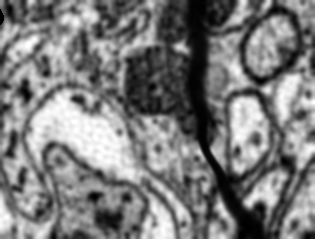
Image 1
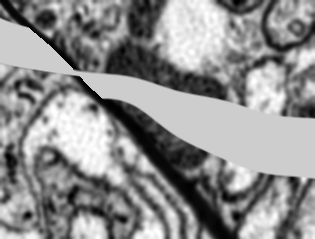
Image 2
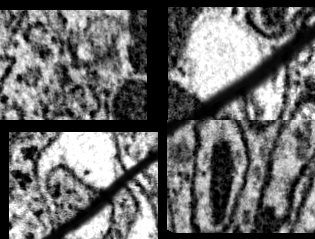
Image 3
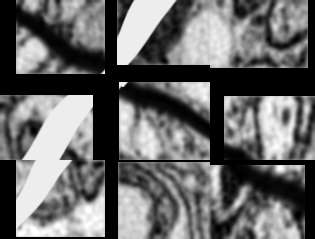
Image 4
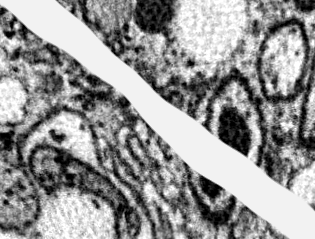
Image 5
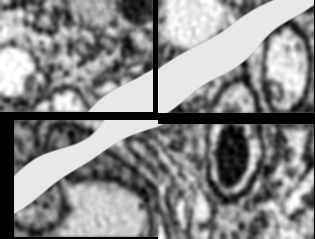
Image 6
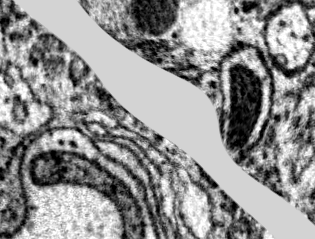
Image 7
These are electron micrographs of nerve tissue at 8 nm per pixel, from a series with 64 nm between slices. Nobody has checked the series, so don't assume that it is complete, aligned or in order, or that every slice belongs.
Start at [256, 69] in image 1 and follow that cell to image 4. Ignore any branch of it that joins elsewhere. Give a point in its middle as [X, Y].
[293, 14]

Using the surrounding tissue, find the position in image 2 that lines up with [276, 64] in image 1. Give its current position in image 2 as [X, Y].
[293, 45]

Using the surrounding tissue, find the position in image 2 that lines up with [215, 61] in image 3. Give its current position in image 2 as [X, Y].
[186, 30]

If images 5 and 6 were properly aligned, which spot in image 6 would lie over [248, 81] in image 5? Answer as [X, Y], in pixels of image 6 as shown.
[251, 102]

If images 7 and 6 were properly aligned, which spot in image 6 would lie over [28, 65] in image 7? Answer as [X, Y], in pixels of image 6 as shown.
[38, 32]

